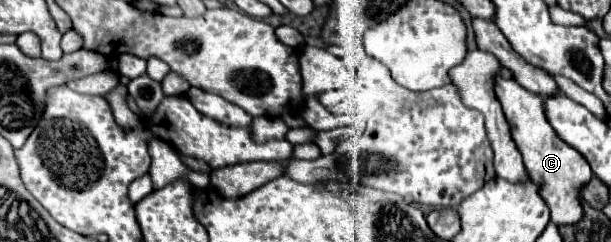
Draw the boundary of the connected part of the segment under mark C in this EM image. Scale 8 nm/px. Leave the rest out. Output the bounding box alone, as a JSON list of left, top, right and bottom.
[496,75,594,225]

